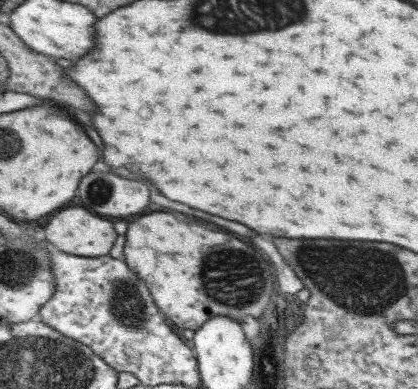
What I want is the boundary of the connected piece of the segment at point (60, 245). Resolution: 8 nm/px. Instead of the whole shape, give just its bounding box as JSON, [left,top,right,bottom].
[40,208,115,257]

